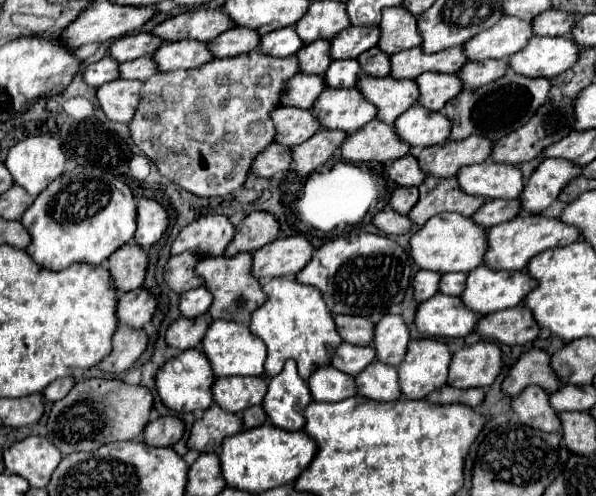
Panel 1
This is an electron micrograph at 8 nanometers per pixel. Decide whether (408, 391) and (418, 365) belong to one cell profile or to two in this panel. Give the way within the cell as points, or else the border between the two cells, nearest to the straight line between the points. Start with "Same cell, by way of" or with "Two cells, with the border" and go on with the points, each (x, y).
Same cell, by way of (407, 386)

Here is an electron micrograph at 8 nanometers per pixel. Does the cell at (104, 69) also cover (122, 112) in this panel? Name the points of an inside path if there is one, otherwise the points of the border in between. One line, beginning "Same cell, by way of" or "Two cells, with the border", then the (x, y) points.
Two cells, with the border (97, 88), (104, 86), (105, 84), (107, 84), (107, 82), (118, 80), (119, 78)

